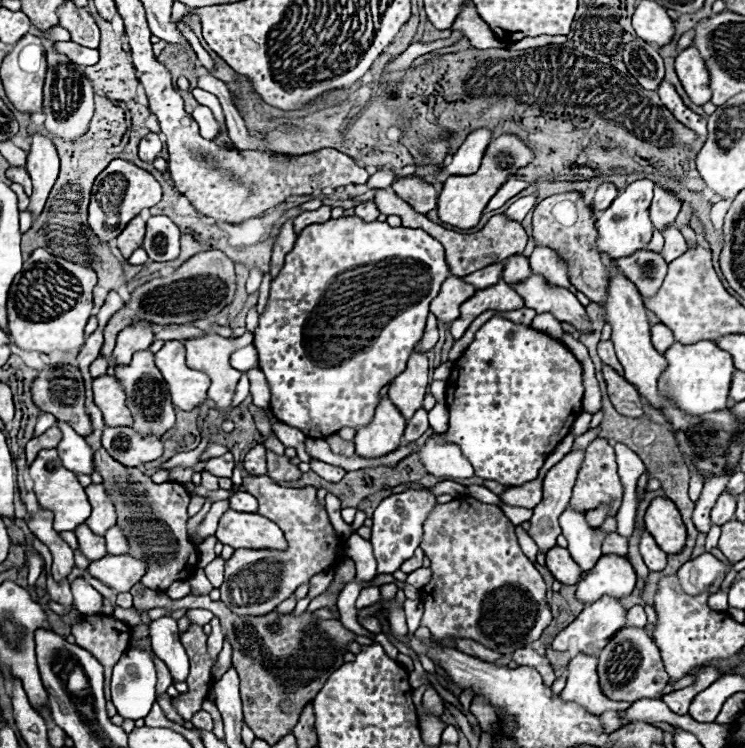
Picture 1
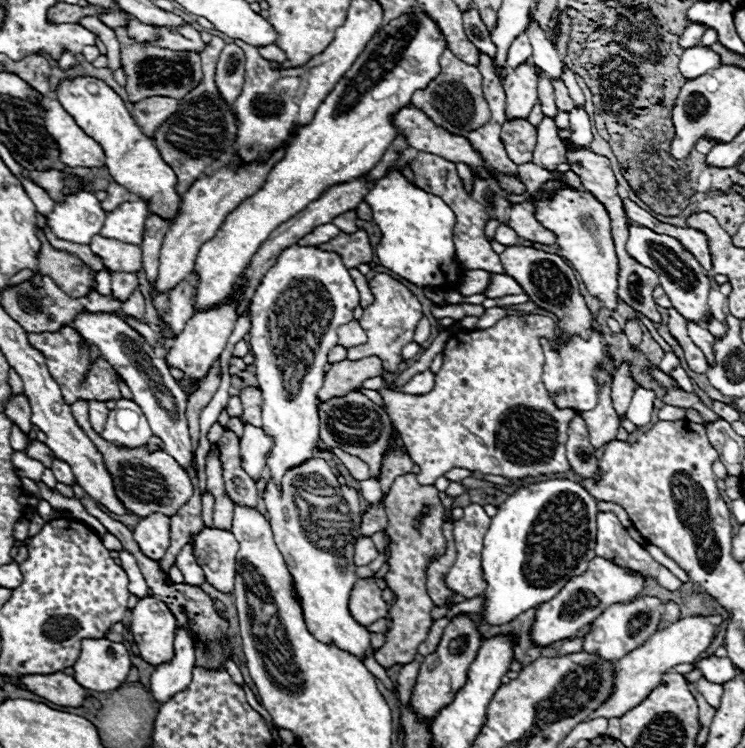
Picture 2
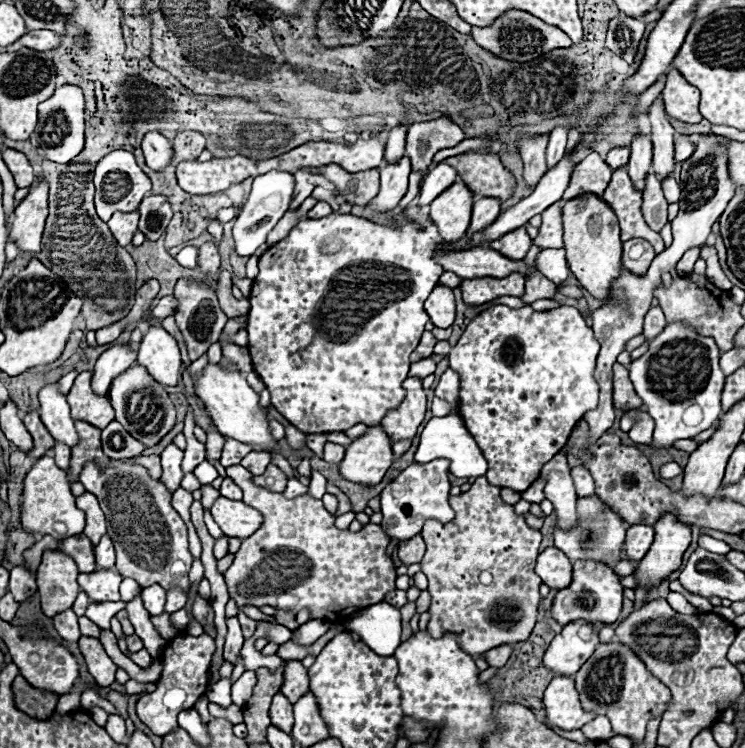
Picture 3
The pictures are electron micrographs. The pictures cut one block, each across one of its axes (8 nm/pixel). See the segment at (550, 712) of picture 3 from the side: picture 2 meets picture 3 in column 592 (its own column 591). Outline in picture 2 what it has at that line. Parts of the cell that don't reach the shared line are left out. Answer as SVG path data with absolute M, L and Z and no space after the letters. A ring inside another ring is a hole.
M686 616L674 624L670 624L668 628L660 630L658 634L654 634L654 638L650 638L648 642L644 642L638 650L632 650L630 654L626 654L622 660L618 660L616 666L616 686L614 686L614 698L610 698L610 702L606 702L606 706L598 708L594 714L590 714L590 718L614 718L614 716L622 716L626 714L626 710L632 710L634 706L638 706L644 698L648 698L648 694L660 684L662 676L666 672L670 672L676 664L684 664L684 662L692 662L696 656L700 656L704 650L710 648L712 640L714 640L714 632L716 628L722 624L722 616Z

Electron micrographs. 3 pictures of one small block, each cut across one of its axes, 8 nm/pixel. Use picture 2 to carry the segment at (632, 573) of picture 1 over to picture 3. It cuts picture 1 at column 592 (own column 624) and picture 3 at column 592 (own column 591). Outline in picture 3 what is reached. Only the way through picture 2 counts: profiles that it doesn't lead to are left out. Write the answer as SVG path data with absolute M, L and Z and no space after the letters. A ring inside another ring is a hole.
M576 562L572 584L568 588L558 590L550 614L560 624L566 626L574 620L586 620L592 624L614 624L622 610L622 586L618 576L600 562Z

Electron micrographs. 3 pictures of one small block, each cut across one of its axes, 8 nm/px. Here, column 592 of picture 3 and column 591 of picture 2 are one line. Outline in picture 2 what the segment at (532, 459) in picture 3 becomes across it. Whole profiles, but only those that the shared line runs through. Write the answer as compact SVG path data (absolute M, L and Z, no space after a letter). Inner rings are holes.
M590 334L588 340L580 340L574 338L570 344L564 344L560 340L560 336L556 336L556 342L560 346L558 352L552 352L548 342L542 340L542 348L546 350L546 364L544 364L544 378L542 382L546 384L546 388L550 390L550 394L566 390L566 394L558 396L558 406L570 406L572 410L592 410L598 402L598 394L596 394L596 384L592 378L592 372L598 368L600 360L602 360L602 348L604 348L604 338L602 334Z

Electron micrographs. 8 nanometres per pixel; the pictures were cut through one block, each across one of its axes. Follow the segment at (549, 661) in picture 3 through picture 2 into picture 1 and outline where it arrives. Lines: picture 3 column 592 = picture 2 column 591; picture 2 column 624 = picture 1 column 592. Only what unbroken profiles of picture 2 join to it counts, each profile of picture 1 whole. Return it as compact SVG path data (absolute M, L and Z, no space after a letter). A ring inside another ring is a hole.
M604 596L588 604L578 618L554 638L552 648L560 652L594 654L596 650L602 650L620 628L626 626L626 614L628 610L620 604L620 600Z

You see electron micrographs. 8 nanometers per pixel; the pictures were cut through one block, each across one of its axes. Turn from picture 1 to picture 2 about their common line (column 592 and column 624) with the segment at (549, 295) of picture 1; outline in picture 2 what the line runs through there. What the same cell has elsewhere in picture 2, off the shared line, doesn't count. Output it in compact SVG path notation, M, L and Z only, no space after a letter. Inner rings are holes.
M628 322L626 328L624 328L624 332L626 332L628 340L630 340L630 346L638 348L640 342L642 342L642 330L640 330L640 326L636 322Z

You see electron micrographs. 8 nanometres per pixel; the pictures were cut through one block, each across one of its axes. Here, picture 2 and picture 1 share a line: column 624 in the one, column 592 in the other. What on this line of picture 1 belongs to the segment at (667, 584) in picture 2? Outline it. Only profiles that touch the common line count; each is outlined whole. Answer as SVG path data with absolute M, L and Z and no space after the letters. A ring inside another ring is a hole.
M566 508L566 512L560 516L560 526L562 534L568 538L568 552L572 554L574 562L582 570L592 570L600 558L600 546L606 538L606 532L588 526L584 514L570 508Z

